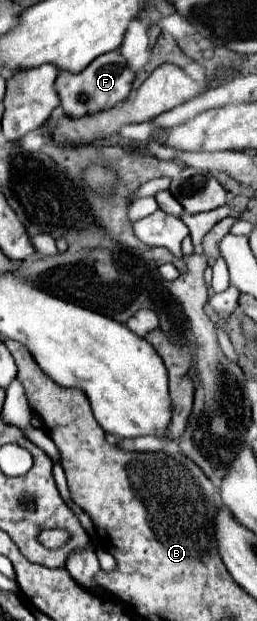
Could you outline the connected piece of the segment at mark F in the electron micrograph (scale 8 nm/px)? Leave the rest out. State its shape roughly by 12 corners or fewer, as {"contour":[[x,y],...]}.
{"contour":[[121,51],[61,71],[63,113],[81,117],[129,97],[135,71]]}

